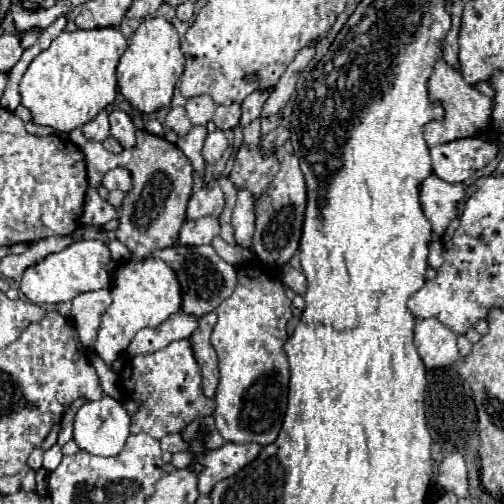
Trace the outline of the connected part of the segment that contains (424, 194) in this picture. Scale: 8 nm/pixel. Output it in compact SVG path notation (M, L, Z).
M436 175L420 185L420 201L426 219L436 235L442 235L458 217L458 203L464 197L464 185L452 185Z

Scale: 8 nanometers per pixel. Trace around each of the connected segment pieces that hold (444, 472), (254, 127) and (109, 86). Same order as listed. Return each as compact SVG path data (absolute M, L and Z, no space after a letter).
M458 451L448 453L440 463L438 483L446 489L456 493L456 497L470 497L468 493L468 477L466 477L466 463Z
M260 119L246 125L242 133L244 133L244 143L248 145L248 149L256 149L260 145Z
M100 27L100 29L78 29L74 33L62 31L52 45L42 51L26 69L22 81L20 81L20 97L22 105L30 109L32 121L38 125L48 125L56 131L70 133L76 127L82 127L90 119L94 119L106 105L110 105L116 99L116 65L128 47L128 39L120 33L116 27Z

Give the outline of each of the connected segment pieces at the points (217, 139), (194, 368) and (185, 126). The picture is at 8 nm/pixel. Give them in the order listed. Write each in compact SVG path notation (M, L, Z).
M216 129L214 133L210 133L206 137L204 149L202 149L202 157L206 159L206 163L216 163L222 157L222 153L224 153L226 147L228 147L228 143L226 143L224 133L220 129Z
M188 339L174 341L156 353L134 357L130 361L128 381L132 383L130 387L132 399L142 401L132 423L136 431L132 433L140 431L140 433L148 433L154 439L162 439L168 433L182 431L182 427L188 425L192 419L214 413L214 401L206 399L202 393L200 365L194 357L194 351Z
M172 107L168 117L166 117L166 127L172 129L178 137L184 137L192 129L192 123L188 121L188 117L186 117L182 107Z

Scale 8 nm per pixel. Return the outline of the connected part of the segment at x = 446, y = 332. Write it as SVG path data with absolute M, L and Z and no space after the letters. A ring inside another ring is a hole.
M424 319L416 323L414 345L426 369L450 367L460 357L456 335L446 325L440 325L440 321L436 319Z

